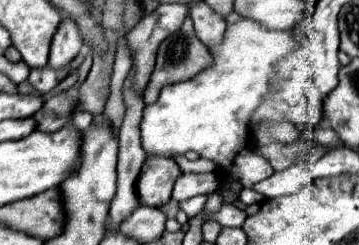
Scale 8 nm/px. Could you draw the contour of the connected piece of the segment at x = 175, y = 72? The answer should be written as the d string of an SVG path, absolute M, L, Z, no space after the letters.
M186 16L182 28L178 32L174 32L172 36L168 36L160 48L158 48L158 54L156 54L156 66L154 66L154 72L150 76L150 82L144 90L144 102L146 104L152 104L156 102L160 90L166 86L166 84L176 84L176 82L184 82L184 80L190 80L194 78L198 72L202 72L206 66L212 64L212 56L208 52L208 48L198 40L198 36L194 34L194 26L192 26L192 18Z

